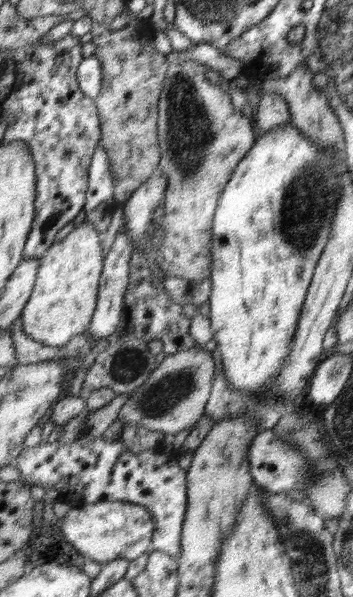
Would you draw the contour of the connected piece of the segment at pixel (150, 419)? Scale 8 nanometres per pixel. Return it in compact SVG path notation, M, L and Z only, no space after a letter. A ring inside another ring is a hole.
M206 349L181 350L171 357L166 356L155 368L148 380L131 392L123 409L117 414L117 422L141 424L148 430L159 430L166 435L177 435L180 431L193 428L204 415L210 398L215 362Z

